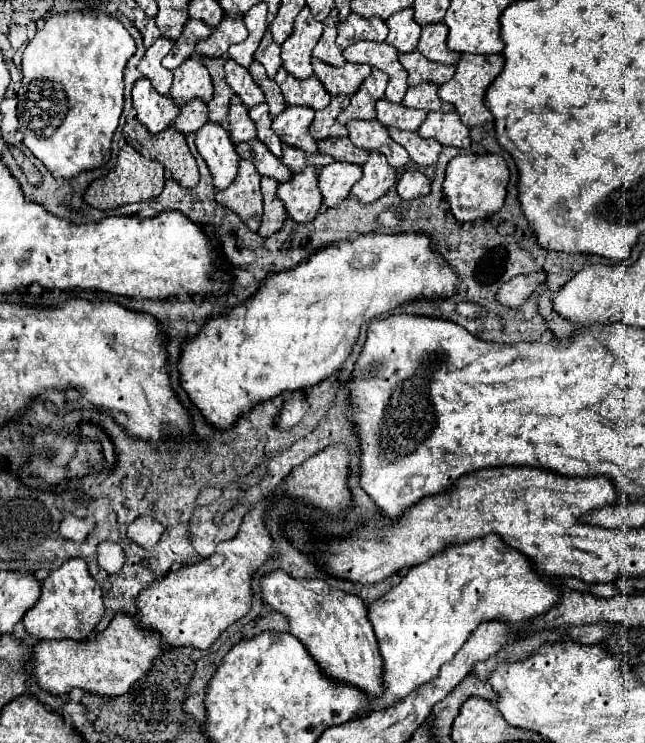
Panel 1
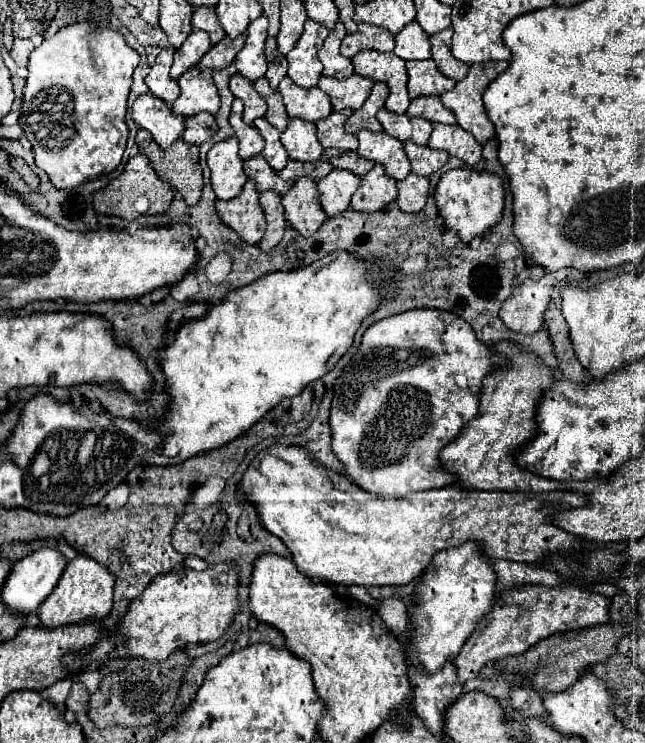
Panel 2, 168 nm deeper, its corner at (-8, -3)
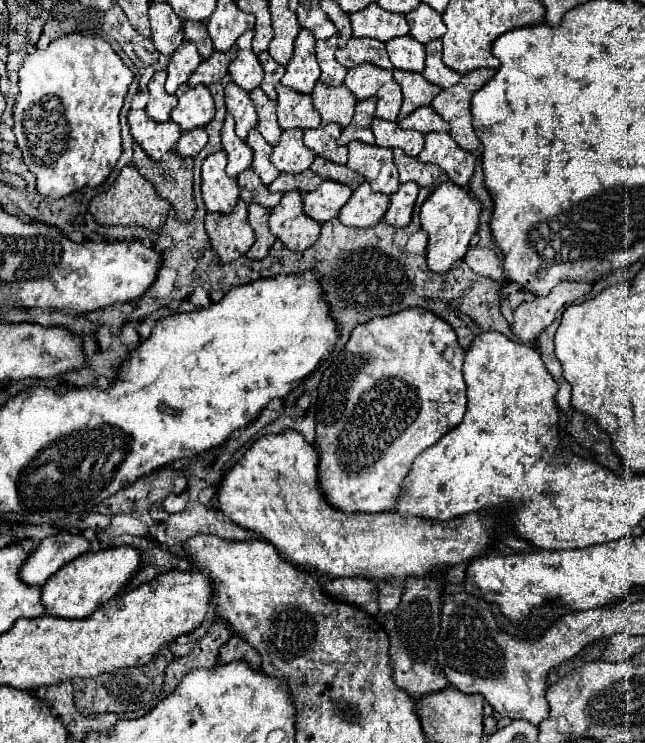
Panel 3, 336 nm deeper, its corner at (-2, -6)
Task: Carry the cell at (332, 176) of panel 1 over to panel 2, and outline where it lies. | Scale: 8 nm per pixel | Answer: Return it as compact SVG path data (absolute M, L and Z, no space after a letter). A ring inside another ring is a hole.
M332 170L332 174L320 180L316 186L320 192L318 200L326 216L338 216L350 206L350 198L360 186L360 178L346 170Z

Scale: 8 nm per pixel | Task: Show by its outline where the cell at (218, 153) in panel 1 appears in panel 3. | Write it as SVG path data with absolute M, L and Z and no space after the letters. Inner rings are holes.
M216 151L202 163L202 197L212 213L230 213L240 197L236 179L226 175L226 153Z

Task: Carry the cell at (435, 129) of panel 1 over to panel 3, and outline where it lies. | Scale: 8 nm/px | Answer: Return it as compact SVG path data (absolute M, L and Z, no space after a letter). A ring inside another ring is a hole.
M428 133L426 145L418 159L424 163L440 165L448 173L450 181L460 187L468 185L468 179L472 177L476 165L474 155L466 149L460 149L460 145L450 137L450 133Z

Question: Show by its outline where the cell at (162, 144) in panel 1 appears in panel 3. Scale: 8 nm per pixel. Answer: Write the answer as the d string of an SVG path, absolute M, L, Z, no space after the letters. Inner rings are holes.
M134 143L134 167L156 187L158 195L170 201L176 209L176 217L180 221L188 221L196 203L192 197L192 169L194 161L190 157L180 157L176 151L168 151L160 161L152 161L144 149Z

